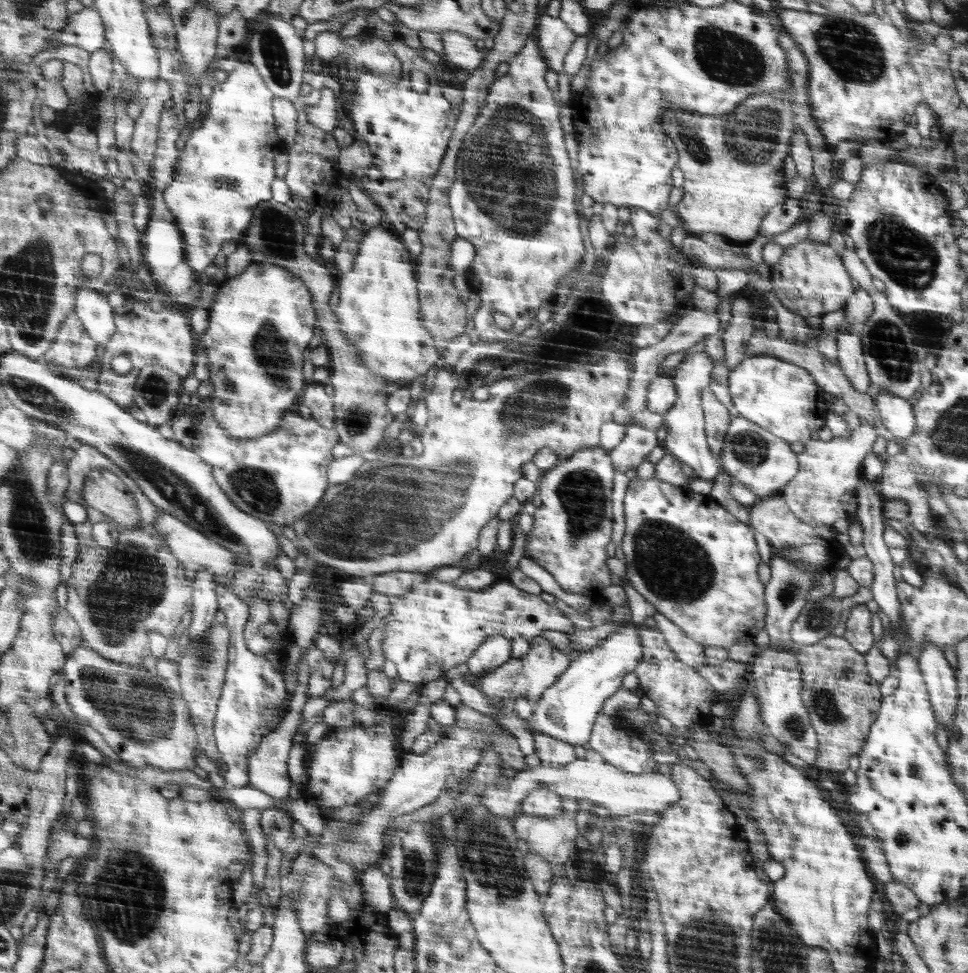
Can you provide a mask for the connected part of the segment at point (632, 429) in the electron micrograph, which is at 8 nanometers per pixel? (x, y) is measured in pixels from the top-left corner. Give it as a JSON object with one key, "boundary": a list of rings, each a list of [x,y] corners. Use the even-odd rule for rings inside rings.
{"boundary":[[[634,422],[626,424],[626,436],[609,454],[613,457],[614,466],[625,474],[629,468],[637,468],[658,445],[656,432]]]}

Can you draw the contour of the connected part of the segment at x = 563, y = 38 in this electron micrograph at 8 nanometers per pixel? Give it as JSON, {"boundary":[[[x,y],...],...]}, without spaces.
{"boundary":[[[542,15],[538,17],[536,38],[540,54],[544,55],[549,68],[557,74],[560,73],[576,35],[570,28],[566,28],[560,17]]]}

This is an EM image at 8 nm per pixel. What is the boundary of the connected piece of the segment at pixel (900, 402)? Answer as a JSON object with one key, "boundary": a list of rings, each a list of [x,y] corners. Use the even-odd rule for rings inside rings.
{"boundary":[[[880,390],[874,396],[874,404],[877,408],[882,423],[886,430],[892,432],[896,438],[910,438],[917,432],[917,417],[914,414],[914,406],[907,399],[890,394],[888,390]]]}

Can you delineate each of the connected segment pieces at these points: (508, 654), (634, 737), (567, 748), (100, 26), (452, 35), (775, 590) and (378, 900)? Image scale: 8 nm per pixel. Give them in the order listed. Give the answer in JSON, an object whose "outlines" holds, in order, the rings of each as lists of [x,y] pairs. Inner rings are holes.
{"outlines":[[[[494,634],[482,644],[466,664],[468,678],[474,683],[475,679],[492,672],[497,666],[504,665],[512,657],[512,641],[502,634]]],[[[598,716],[597,724],[594,725],[594,732],[589,738],[589,749],[592,749],[608,764],[632,774],[646,774],[658,772],[659,765],[656,765],[648,744],[642,741],[638,732],[624,731],[614,724],[615,716]]],[[[536,729],[531,732],[534,739],[534,752],[542,765],[566,765],[577,759],[575,745],[544,734]]],[[[85,7],[83,11],[71,15],[69,25],[55,39],[55,46],[57,48],[61,46],[80,46],[92,54],[103,49],[106,40],[108,40],[107,28],[102,18],[102,13],[95,7]]],[[[442,31],[439,36],[445,59],[457,66],[458,70],[472,73],[483,64],[485,54],[478,50],[475,42],[468,36],[458,31]]],[[[810,544],[809,547],[799,547],[798,549],[791,549],[787,551],[782,557],[772,554],[770,563],[770,581],[766,584],[766,602],[770,602],[770,618],[766,618],[766,632],[770,637],[771,644],[774,646],[784,646],[795,651],[794,641],[790,636],[792,623],[800,616],[802,607],[806,604],[806,596],[812,590],[811,584],[812,574],[815,574],[816,569],[820,567],[827,567],[826,550],[822,544]],[[802,554],[806,556],[806,564],[804,566],[792,566],[787,560],[793,558],[799,560]]],[[[378,865],[364,870],[362,887],[364,887],[364,897],[368,905],[378,908],[382,913],[392,909],[391,876],[382,872]]]]}

